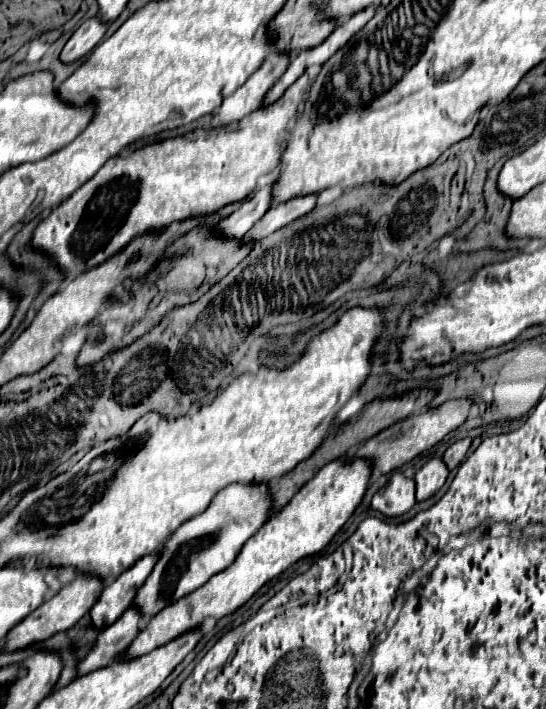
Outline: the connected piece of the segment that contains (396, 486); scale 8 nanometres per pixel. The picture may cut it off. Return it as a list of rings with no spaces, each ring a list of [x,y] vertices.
[[[394,472],[388,484],[374,494],[372,508],[386,516],[400,516],[408,512],[416,502],[414,486],[414,478],[406,478],[402,472]]]

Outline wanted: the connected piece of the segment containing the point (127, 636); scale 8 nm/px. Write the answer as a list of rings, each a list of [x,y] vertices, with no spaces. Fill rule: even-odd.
[[[130,606],[114,624],[104,628],[104,632],[98,636],[92,652],[80,662],[78,674],[86,674],[94,668],[108,666],[114,656],[124,652],[132,640],[138,636],[138,624],[140,624],[140,610],[136,606]]]

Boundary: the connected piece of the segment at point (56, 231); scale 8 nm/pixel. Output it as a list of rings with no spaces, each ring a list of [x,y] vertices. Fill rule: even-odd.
[[[304,74],[274,104],[262,106],[230,126],[218,126],[208,130],[200,128],[196,132],[192,130],[184,136],[166,138],[160,142],[146,144],[130,154],[114,156],[70,198],[66,198],[56,208],[52,208],[48,218],[44,216],[44,220],[38,224],[32,236],[32,246],[44,252],[50,252],[58,260],[58,264],[68,272],[68,278],[76,278],[78,274],[90,270],[92,266],[116,254],[136,234],[144,230],[166,228],[176,220],[208,214],[222,208],[224,204],[246,198],[256,188],[256,182],[260,176],[266,176],[276,166],[280,166],[288,124],[294,122],[296,110],[304,102],[308,86],[310,86],[310,76]]]

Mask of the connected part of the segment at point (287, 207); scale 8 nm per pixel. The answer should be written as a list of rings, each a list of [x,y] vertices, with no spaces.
[[[314,194],[314,196],[298,196],[298,198],[292,198],[292,200],[284,202],[284,204],[274,204],[274,206],[254,224],[254,228],[244,236],[244,240],[246,240],[246,242],[248,242],[248,240],[254,240],[254,242],[262,240],[262,238],[268,236],[270,232],[274,232],[274,230],[286,226],[288,222],[292,222],[292,220],[304,216],[304,214],[308,214],[308,212],[316,206],[316,200],[318,200],[318,194]]]

